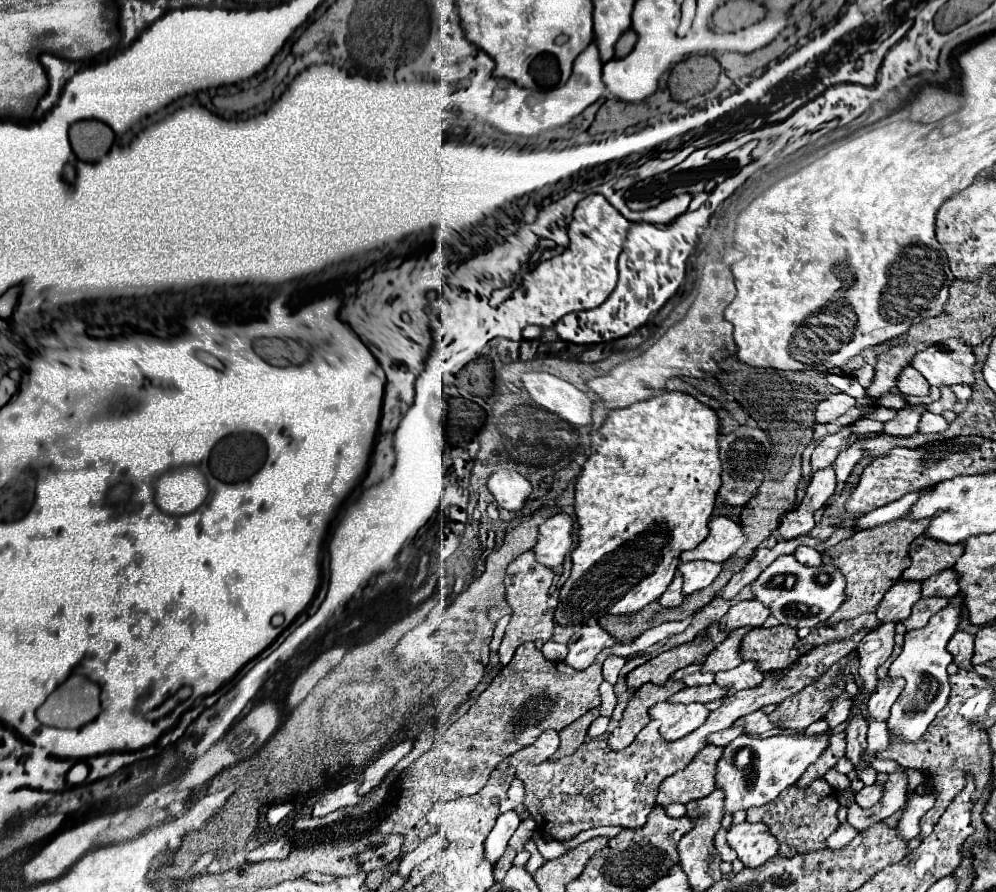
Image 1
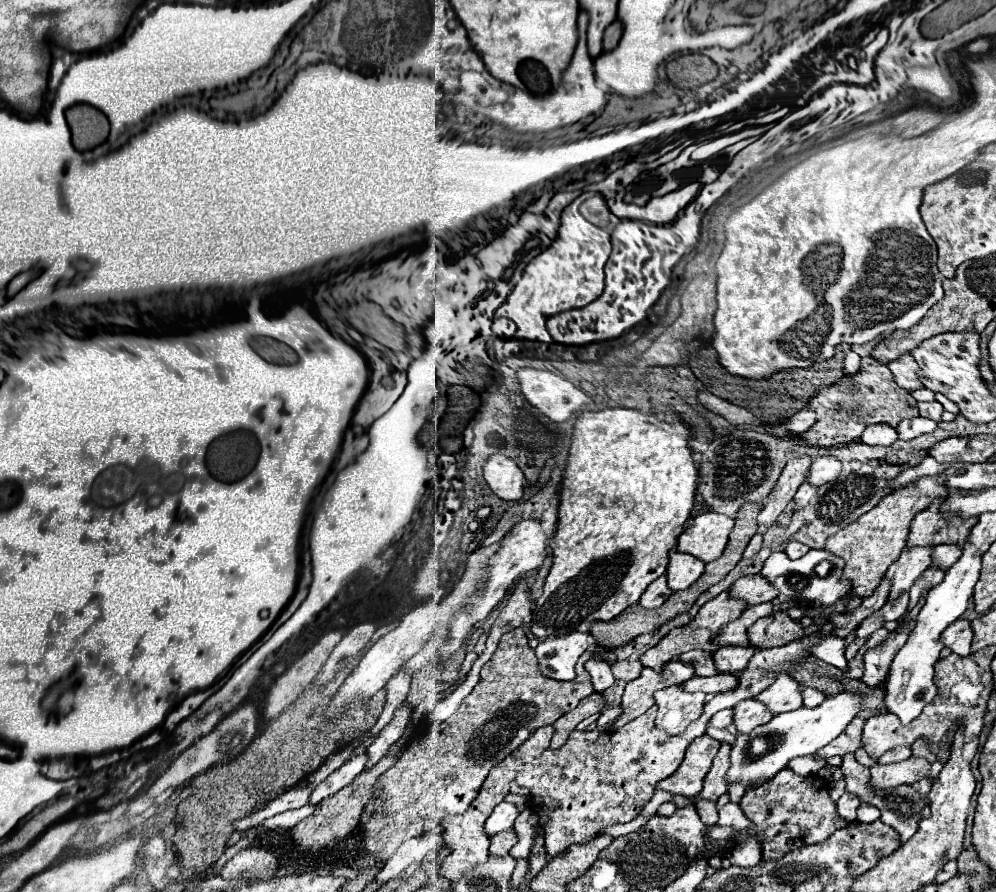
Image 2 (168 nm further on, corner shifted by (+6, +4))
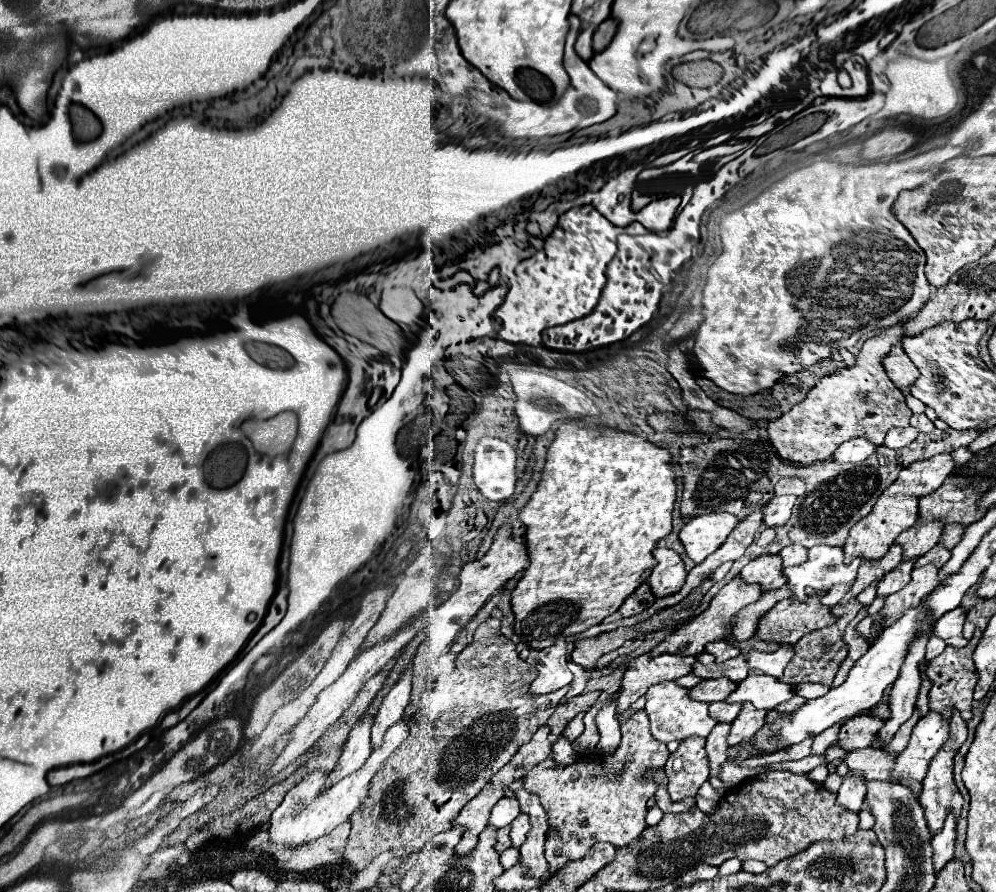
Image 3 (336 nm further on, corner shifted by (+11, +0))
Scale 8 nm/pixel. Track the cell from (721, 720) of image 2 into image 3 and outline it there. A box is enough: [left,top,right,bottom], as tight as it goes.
[709,702,743,722]

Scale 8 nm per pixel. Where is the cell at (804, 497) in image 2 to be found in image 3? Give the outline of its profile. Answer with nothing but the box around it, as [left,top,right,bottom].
[763,496,797,526]

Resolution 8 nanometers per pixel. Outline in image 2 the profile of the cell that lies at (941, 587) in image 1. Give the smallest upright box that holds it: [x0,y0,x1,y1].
[932,544,962,570]

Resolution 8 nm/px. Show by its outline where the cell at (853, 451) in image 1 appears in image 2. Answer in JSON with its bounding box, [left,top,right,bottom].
[808,456,842,486]

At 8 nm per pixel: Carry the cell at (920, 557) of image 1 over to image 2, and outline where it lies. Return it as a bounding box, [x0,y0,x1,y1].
[908,502,976,548]

